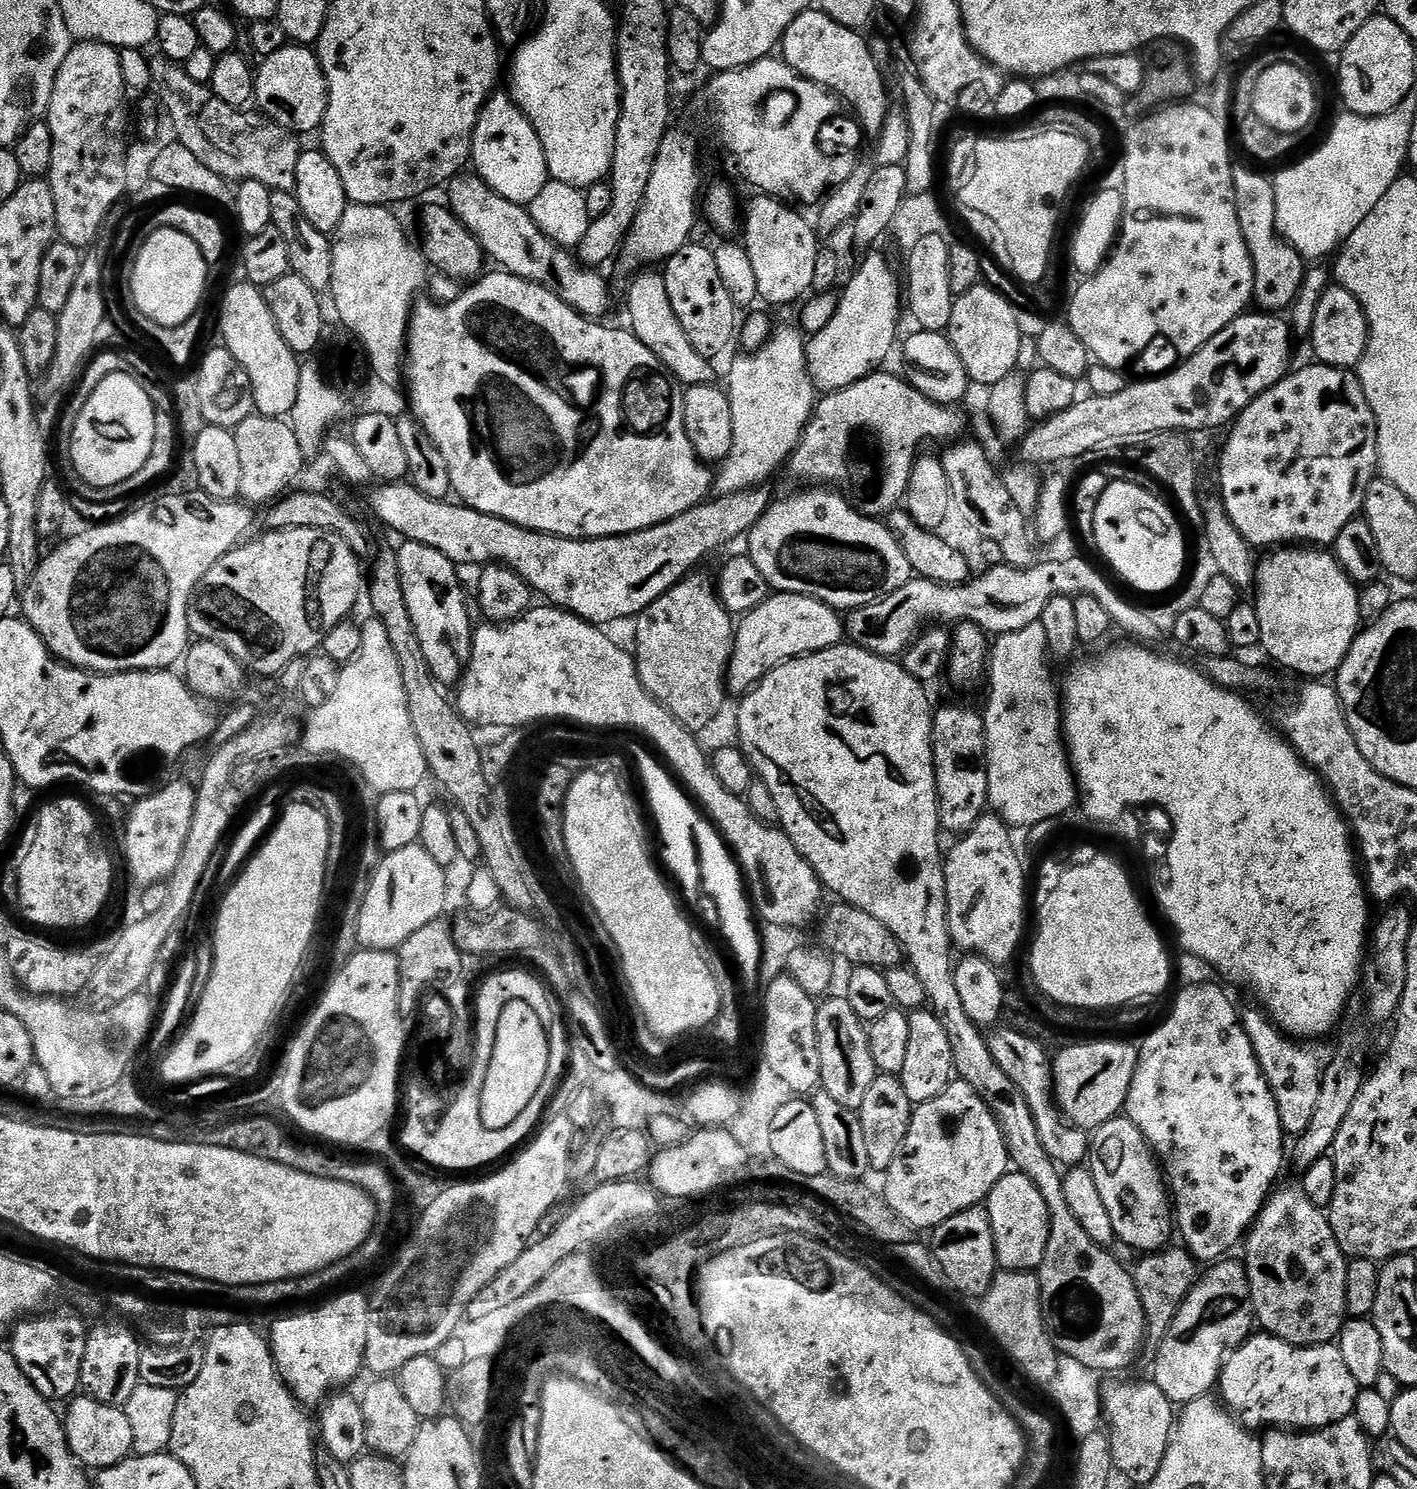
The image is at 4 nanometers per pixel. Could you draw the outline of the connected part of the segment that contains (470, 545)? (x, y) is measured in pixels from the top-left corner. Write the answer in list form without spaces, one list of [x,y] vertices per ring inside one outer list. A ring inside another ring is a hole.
[[[384,482],[372,492],[372,512],[381,520],[384,524],[389,524],[396,532],[401,532],[404,535],[403,539],[405,541],[413,540],[419,544],[425,544],[430,546],[434,550],[438,550],[442,554],[446,554],[446,558],[450,558],[452,563],[457,566],[463,566],[463,564],[476,564],[475,566],[487,566],[493,562],[498,564],[506,564],[508,567],[515,570],[522,578],[525,580],[532,589],[533,593],[539,594],[540,592],[544,596],[548,596],[547,603],[549,605],[563,608],[566,612],[573,612],[576,616],[579,616],[581,620],[587,620],[588,623],[597,626],[609,626],[615,620],[624,620],[629,616],[629,618],[635,618],[639,616],[642,610],[646,610],[646,606],[650,606],[655,602],[659,596],[666,594],[670,591],[678,581],[684,579],[685,576],[689,575],[693,571],[692,568],[695,564],[700,564],[704,559],[707,558],[711,552],[716,552],[719,548],[724,548],[727,546],[731,540],[736,540],[743,537],[745,534],[751,532],[753,526],[760,521],[760,515],[763,514],[766,509],[768,509],[770,503],[770,497],[764,493],[764,490],[749,490],[747,492],[735,492],[729,496],[719,495],[717,498],[709,499],[703,504],[697,504],[696,507],[686,510],[680,516],[675,516],[670,518],[666,522],[661,524],[655,524],[652,528],[647,528],[641,532],[631,532],[625,536],[603,536],[602,538],[594,538],[593,540],[571,540],[565,536],[551,536],[545,532],[532,532],[528,528],[523,528],[517,524],[511,524],[506,522],[502,518],[497,516],[491,516],[490,514],[482,514],[478,510],[465,506],[463,503],[455,502],[456,504],[448,504],[447,499],[435,500],[430,498],[426,494],[422,494],[422,490],[418,490],[414,487],[411,482]]]

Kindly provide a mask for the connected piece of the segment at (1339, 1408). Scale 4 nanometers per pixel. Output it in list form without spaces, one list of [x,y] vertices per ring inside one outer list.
[[[1267,1334],[1249,1336],[1228,1354],[1218,1385],[1224,1407],[1249,1430],[1315,1430],[1337,1424],[1353,1415],[1360,1391],[1335,1343],[1303,1348]]]

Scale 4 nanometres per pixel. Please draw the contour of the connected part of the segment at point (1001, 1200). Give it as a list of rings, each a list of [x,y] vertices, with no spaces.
[[[1009,1170],[990,1190],[986,1207],[990,1214],[990,1226],[994,1230],[996,1263],[1009,1272],[1032,1272],[1039,1269],[1046,1254],[1046,1242],[1050,1238],[1050,1210],[1038,1194],[1038,1186],[1026,1178],[1026,1174]]]

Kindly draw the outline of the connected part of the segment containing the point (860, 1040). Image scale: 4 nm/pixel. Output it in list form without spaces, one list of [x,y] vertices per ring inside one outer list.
[[[843,995],[825,999],[816,1010],[818,1054],[822,1062],[823,1091],[828,1092],[843,1108],[860,1109],[866,1093],[878,1075],[874,1058],[870,1058],[870,1042],[865,1021],[854,1014],[854,1006]]]

